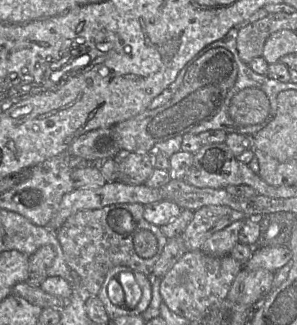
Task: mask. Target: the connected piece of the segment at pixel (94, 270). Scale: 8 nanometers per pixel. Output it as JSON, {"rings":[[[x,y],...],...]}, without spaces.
{"rings":[[[140,203],[113,204],[101,209],[81,210],[71,216],[56,231],[67,266],[81,281],[81,289],[87,297],[98,295],[107,273],[117,266],[127,266],[145,275],[152,276],[155,263],[159,259],[168,239],[161,228],[148,222],[144,216],[145,205]]]}

